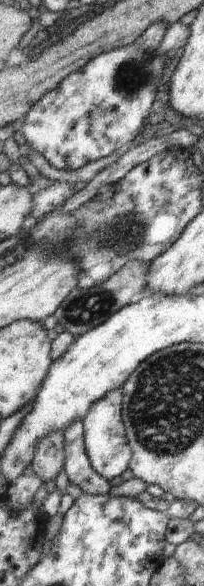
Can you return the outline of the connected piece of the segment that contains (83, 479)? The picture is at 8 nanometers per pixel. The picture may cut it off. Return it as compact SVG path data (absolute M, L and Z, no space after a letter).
M73 421L64 433L64 465L63 470L70 484L79 486L83 493L104 495L111 490L110 482L99 476L91 466L85 452L83 425L81 421Z

